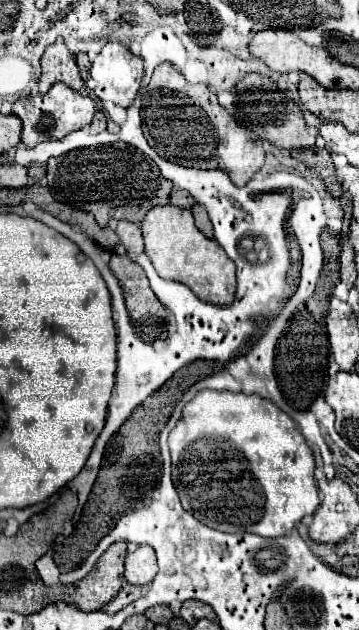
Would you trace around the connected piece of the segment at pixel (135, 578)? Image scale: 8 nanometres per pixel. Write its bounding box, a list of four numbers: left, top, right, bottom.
[126,544,158,586]

